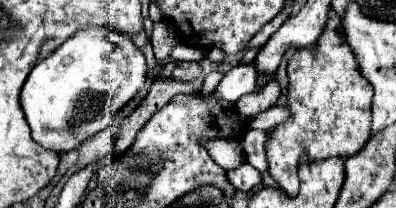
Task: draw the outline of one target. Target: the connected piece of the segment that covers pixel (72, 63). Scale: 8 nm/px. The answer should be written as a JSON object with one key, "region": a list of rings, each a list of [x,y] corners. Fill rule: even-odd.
{"region":[[[81,28],[53,56],[47,56],[31,70],[21,90],[21,108],[35,142],[55,152],[67,152],[111,126],[115,114],[145,82],[145,58],[125,34],[115,32],[115,28]]]}

